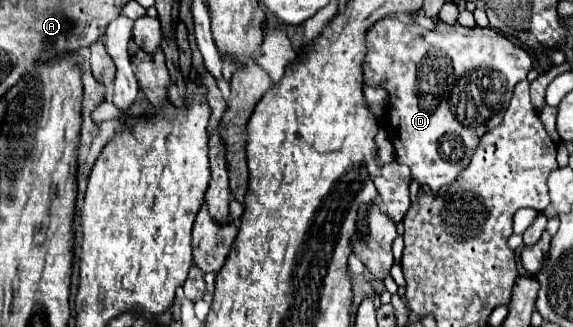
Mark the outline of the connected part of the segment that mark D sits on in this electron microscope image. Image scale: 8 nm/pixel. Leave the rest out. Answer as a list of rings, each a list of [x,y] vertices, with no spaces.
[[[386,16],[366,32],[366,46],[364,82],[382,86],[388,92],[388,134],[394,144],[396,160],[410,166],[412,180],[420,186],[430,186],[432,192],[454,182],[470,164],[482,134],[486,134],[488,120],[506,110],[514,86],[532,70],[530,54],[496,30],[478,26],[464,28],[460,24],[450,26],[442,20],[436,20],[434,30],[426,30],[416,22],[402,22],[396,16]]]

